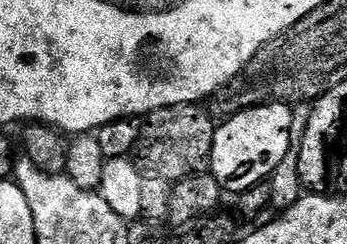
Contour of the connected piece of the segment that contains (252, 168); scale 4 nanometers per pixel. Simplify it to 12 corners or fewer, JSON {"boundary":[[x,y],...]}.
{"boundary":[[291,104],[217,124],[209,174],[223,192],[269,180],[290,148]]}

